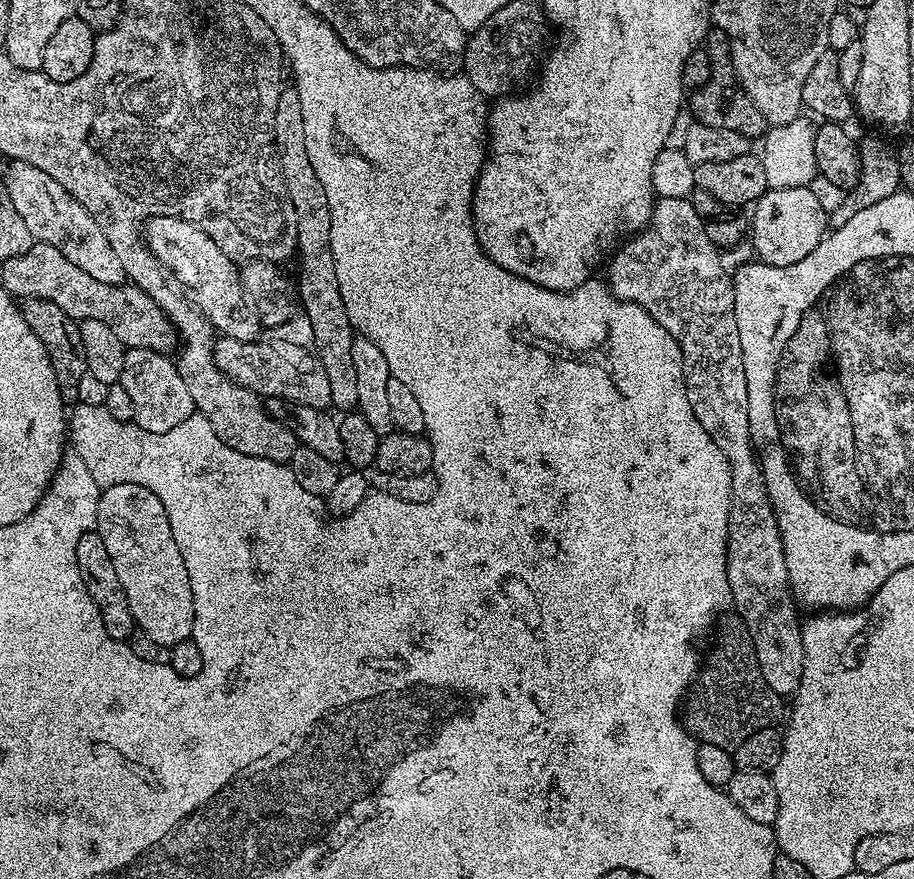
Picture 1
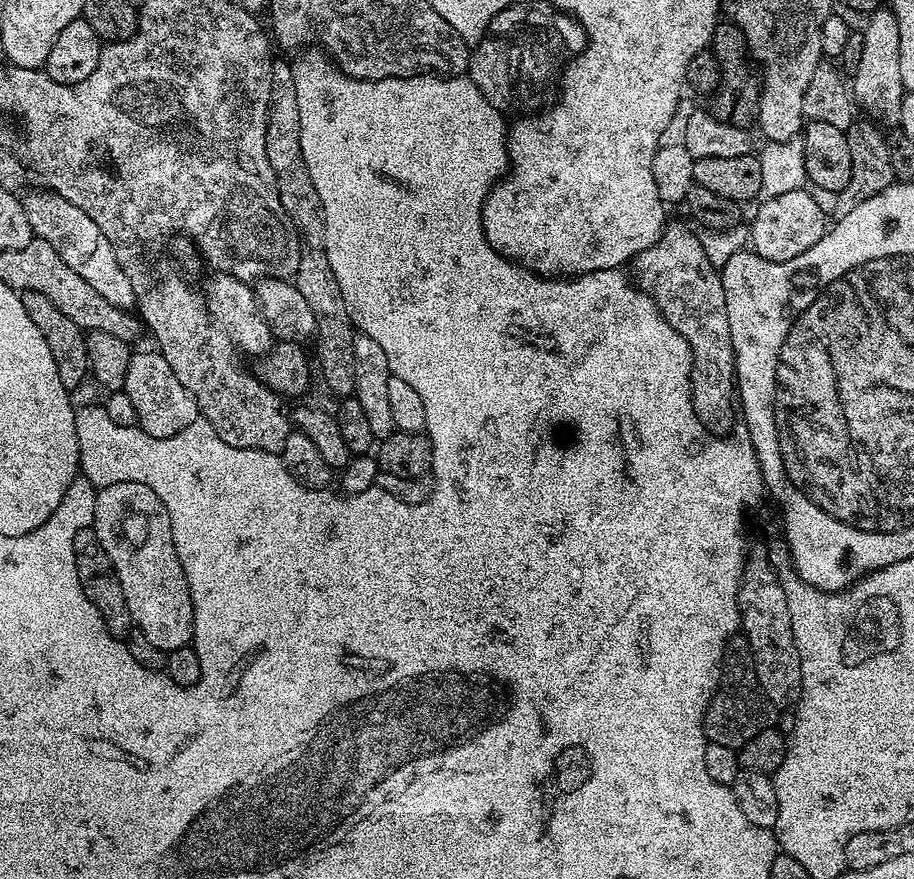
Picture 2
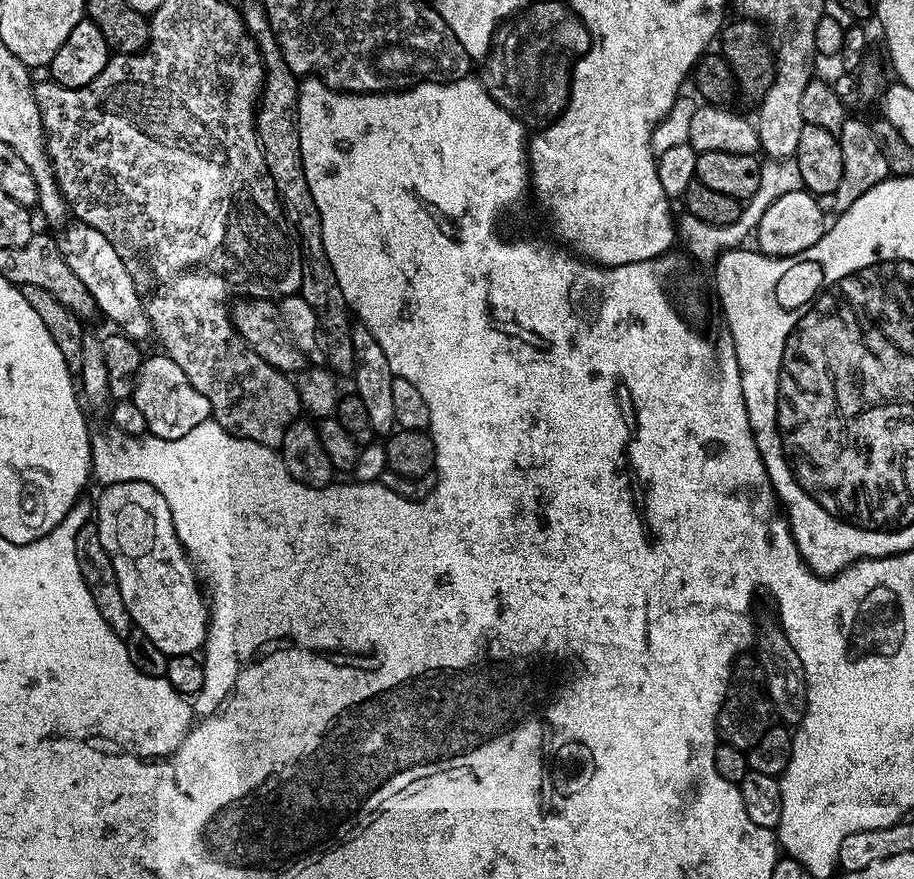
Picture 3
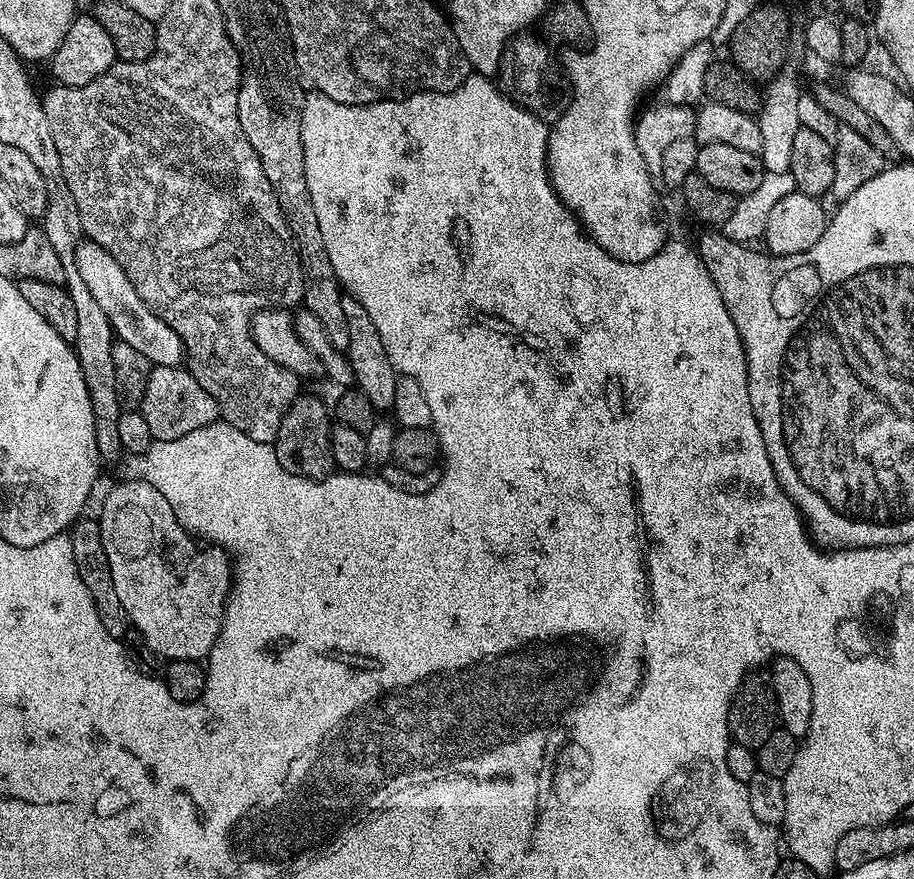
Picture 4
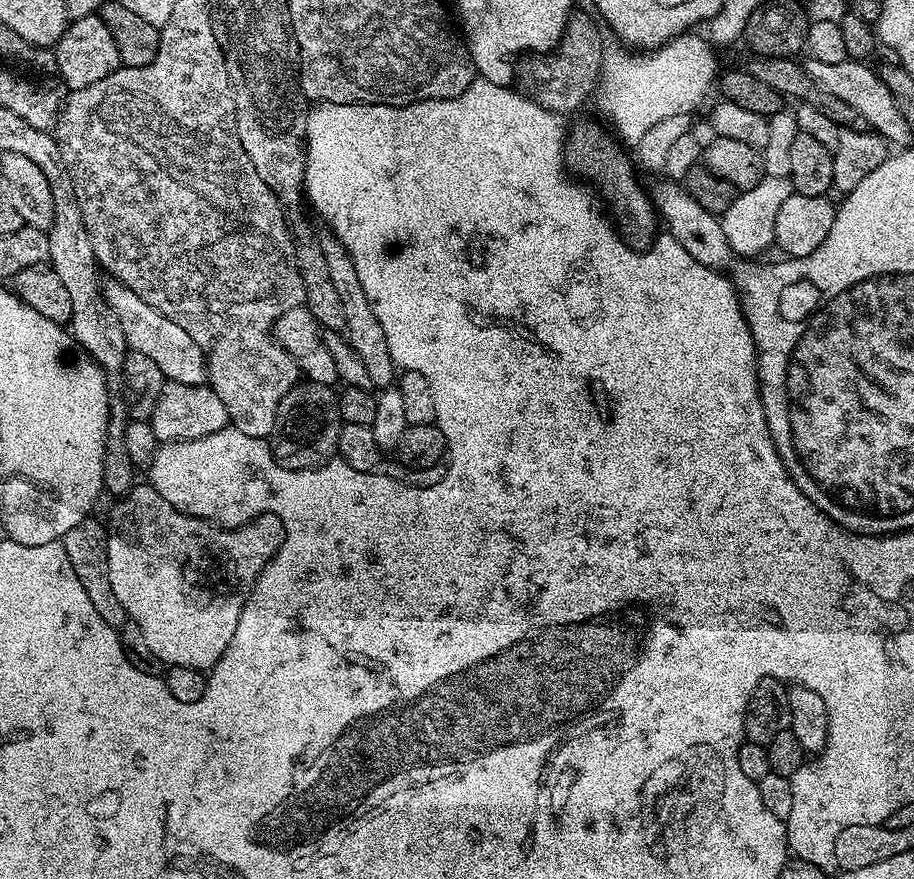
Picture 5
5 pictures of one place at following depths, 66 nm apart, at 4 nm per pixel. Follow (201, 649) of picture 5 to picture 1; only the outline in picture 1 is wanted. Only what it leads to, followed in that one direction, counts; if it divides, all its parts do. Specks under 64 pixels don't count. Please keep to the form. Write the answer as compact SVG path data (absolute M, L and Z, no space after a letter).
M116 485L105 488L100 493L94 530L102 538L102 542L106 542L106 554L110 554L110 562L114 562L114 570L118 574L118 582L122 582L122 590L126 590L126 602L130 602L130 614L136 619L136 628L150 634L150 638L154 638L154 642L159 644L171 646L189 639L196 627L190 578L186 574L186 562L182 562L178 542L174 542L166 506L162 506L160 498L145 486Z

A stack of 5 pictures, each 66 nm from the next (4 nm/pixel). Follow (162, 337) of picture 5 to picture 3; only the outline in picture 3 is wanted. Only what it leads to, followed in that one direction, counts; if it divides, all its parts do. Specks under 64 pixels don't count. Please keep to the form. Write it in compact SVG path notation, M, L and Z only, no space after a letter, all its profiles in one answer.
M72 222L63 229L64 240L59 241L60 253L66 258L66 266L78 274L78 279L94 298L97 309L108 320L117 324L119 331L137 342L153 335L152 323L148 320L146 310L140 301L138 290L134 286L134 278L130 278L130 270L118 258L118 250L106 239L106 234L98 234L94 226Z

